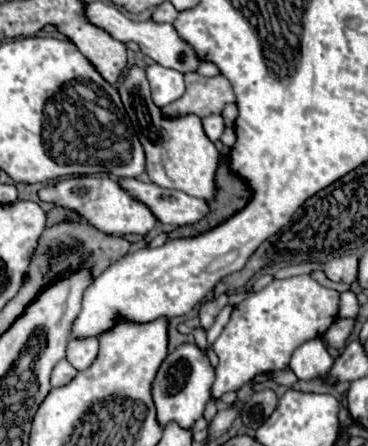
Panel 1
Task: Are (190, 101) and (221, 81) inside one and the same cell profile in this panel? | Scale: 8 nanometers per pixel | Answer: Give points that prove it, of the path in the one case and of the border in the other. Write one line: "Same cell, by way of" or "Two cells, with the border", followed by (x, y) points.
Same cell, by way of (202, 90)

